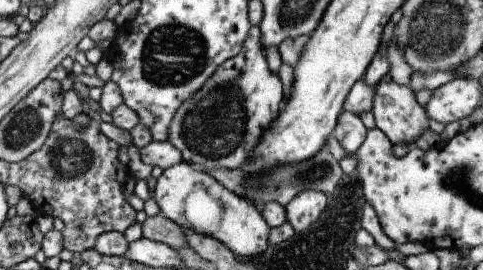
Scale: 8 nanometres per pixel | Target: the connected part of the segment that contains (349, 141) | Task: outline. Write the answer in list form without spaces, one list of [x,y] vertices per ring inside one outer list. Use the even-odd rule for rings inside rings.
[[[340,111],[331,136],[334,136],[346,153],[352,154],[362,144],[367,128],[358,115]]]

